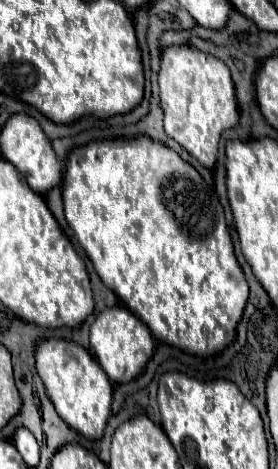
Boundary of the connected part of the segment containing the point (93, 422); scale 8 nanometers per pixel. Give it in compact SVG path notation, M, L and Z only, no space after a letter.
M61 338L41 340L35 350L35 360L37 374L41 376L47 396L51 398L57 414L85 438L99 440L111 414L111 394L113 394L113 386L107 374L103 374L99 362L95 362L91 352L79 346L77 342Z

